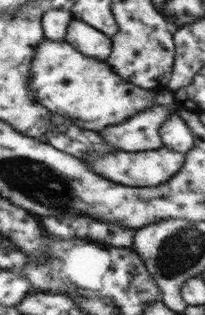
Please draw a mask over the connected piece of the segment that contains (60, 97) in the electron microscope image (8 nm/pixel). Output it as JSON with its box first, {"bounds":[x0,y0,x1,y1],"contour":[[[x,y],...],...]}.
{"bounds":[28,39,156,131],"contour":[[[42,39],[36,47],[28,86],[34,97],[52,114],[66,116],[83,130],[104,131],[107,127],[128,121],[136,113],[154,107],[156,88],[142,88],[120,78],[106,61],[82,54],[68,42]]]}

